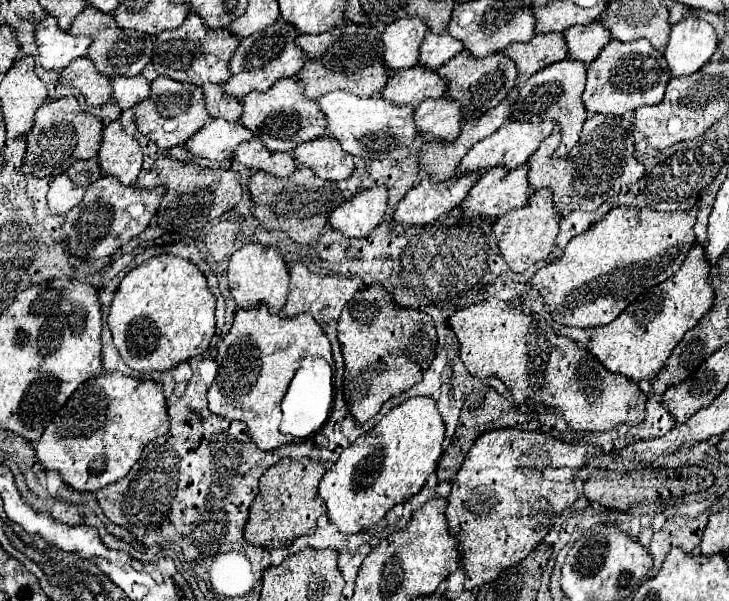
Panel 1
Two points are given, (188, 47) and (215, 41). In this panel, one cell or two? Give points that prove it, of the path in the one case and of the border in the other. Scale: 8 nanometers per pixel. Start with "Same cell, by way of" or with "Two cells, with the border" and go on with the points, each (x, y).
Same cell, by way of (201, 49)

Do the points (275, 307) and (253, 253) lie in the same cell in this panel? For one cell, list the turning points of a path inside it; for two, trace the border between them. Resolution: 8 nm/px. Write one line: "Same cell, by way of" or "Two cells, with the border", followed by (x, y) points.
Same cell, by way of (279, 302), (268, 272)

